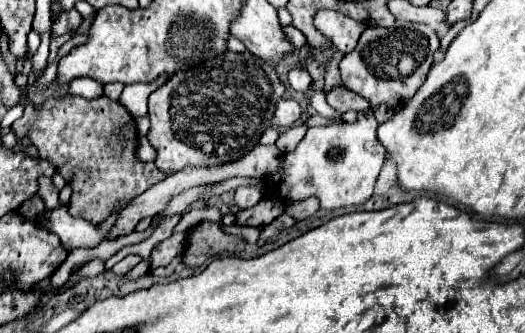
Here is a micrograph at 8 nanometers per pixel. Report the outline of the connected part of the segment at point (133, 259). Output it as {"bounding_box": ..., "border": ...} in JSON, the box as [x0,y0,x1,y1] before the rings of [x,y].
{"bounding_box":[112,255,142,277],"border":[[[128,255],[128,257],[124,257],[120,263],[116,263],[114,267],[112,267],[112,271],[116,273],[116,275],[120,275],[120,277],[124,277],[134,265],[138,265],[142,261],[142,257],[140,255]]]}

